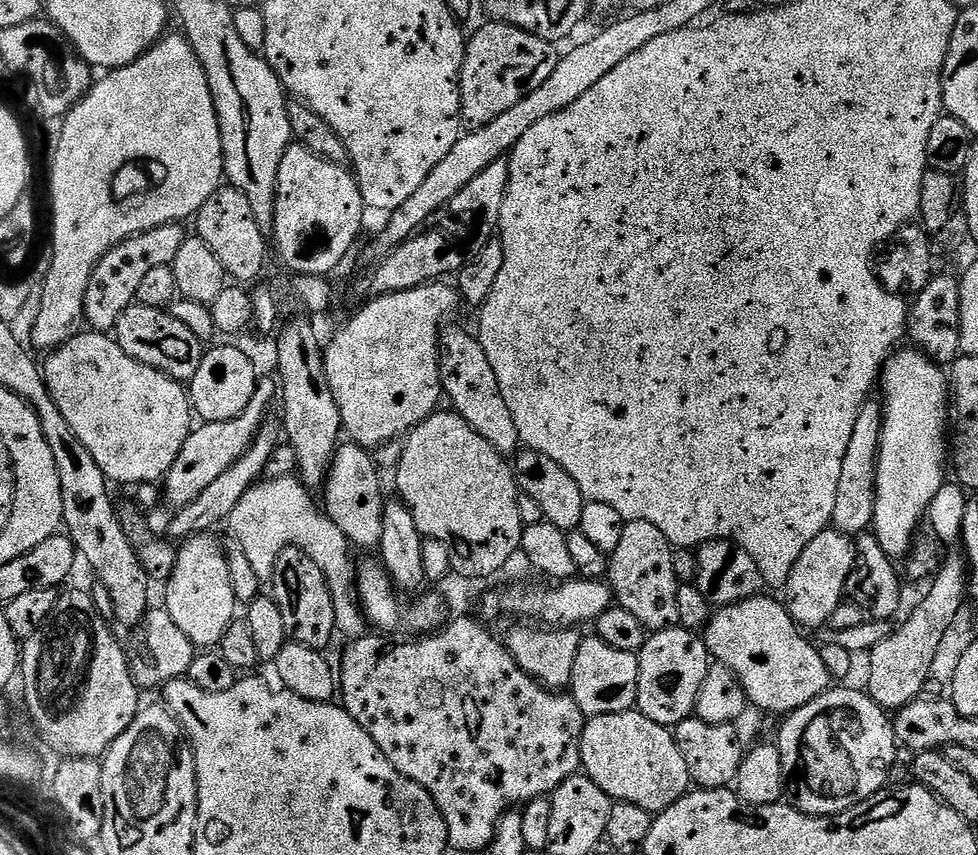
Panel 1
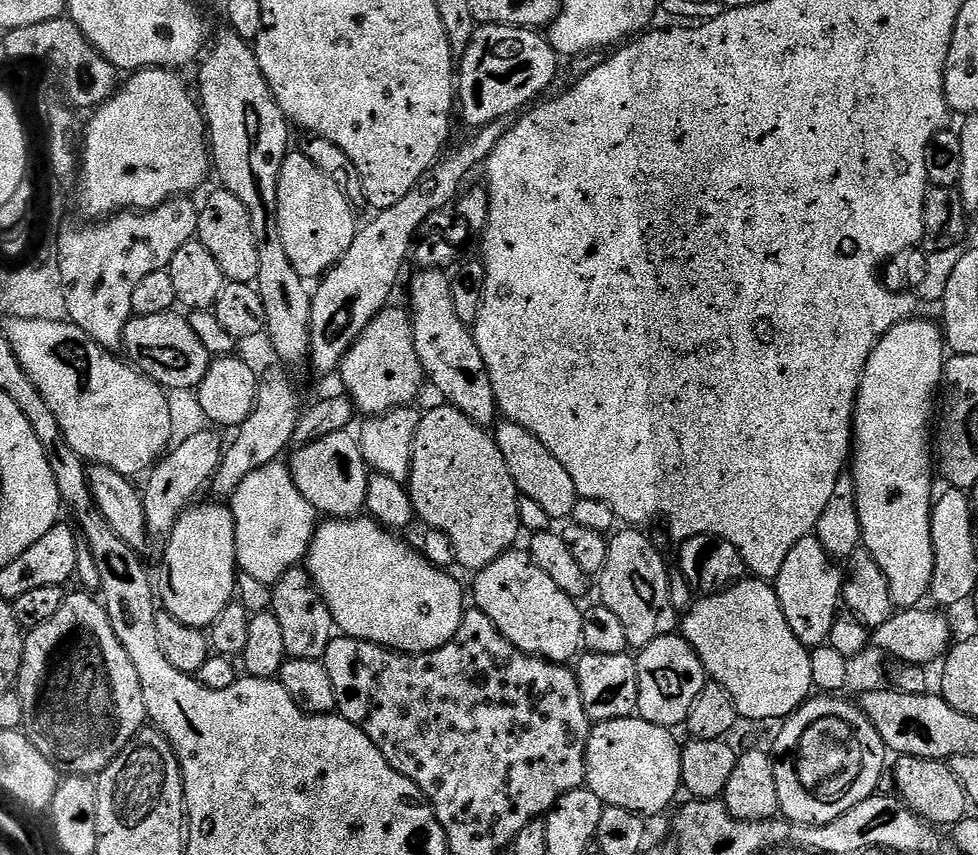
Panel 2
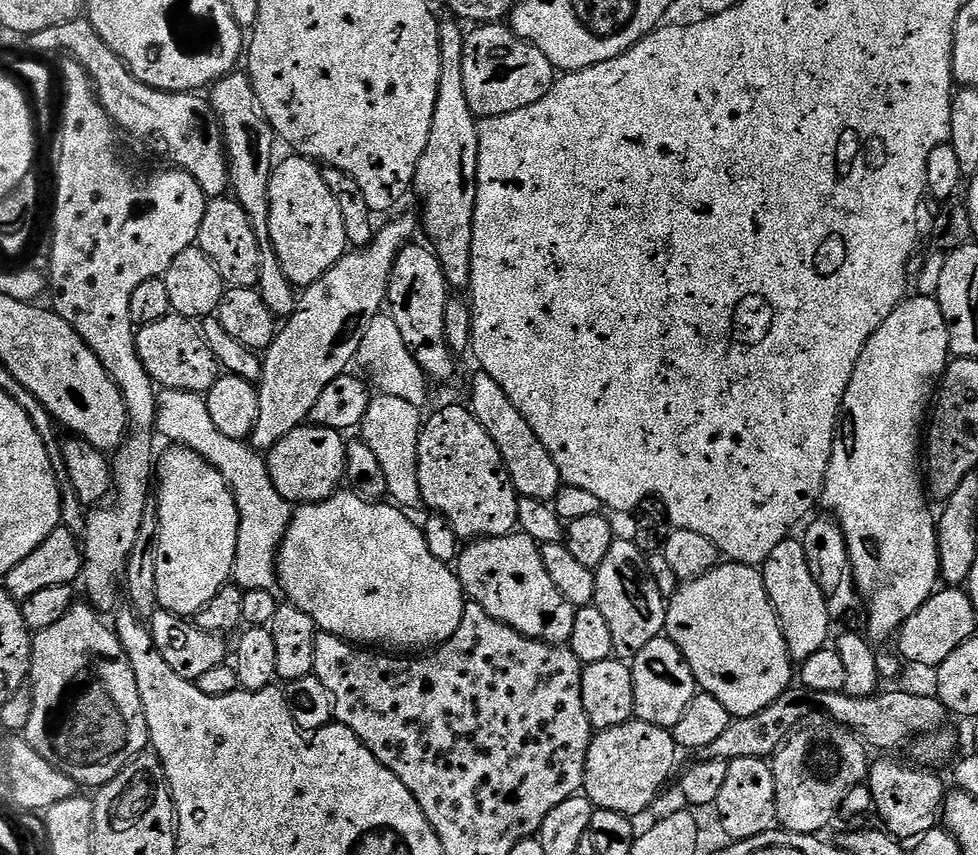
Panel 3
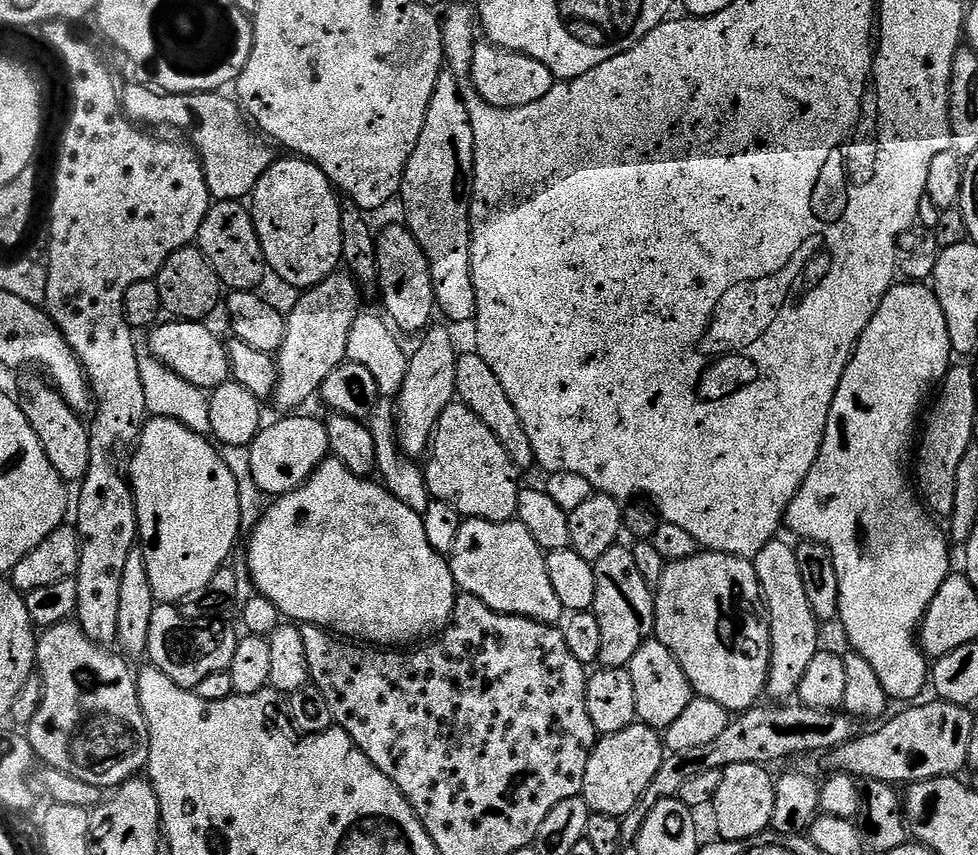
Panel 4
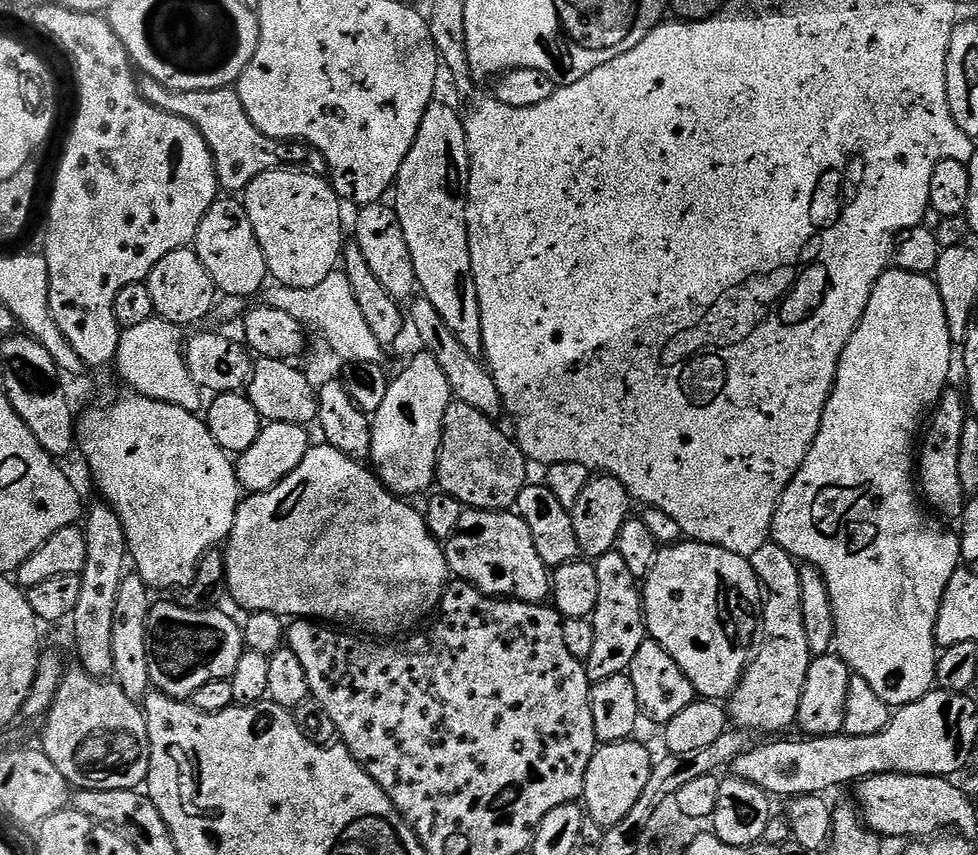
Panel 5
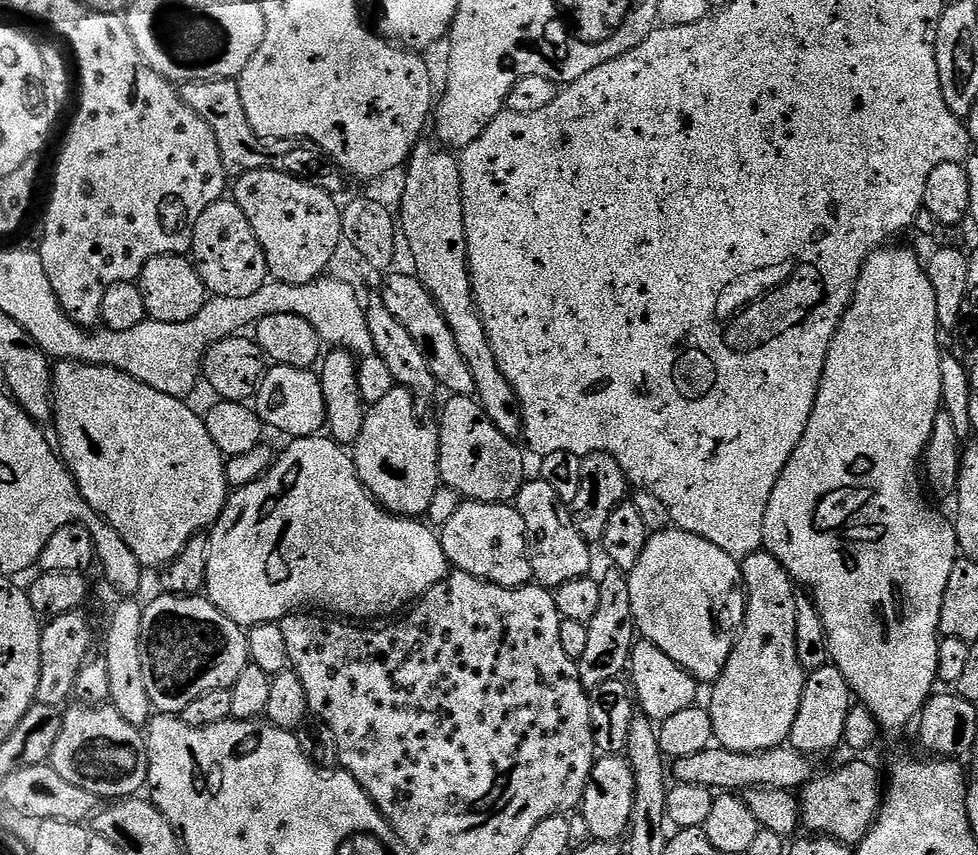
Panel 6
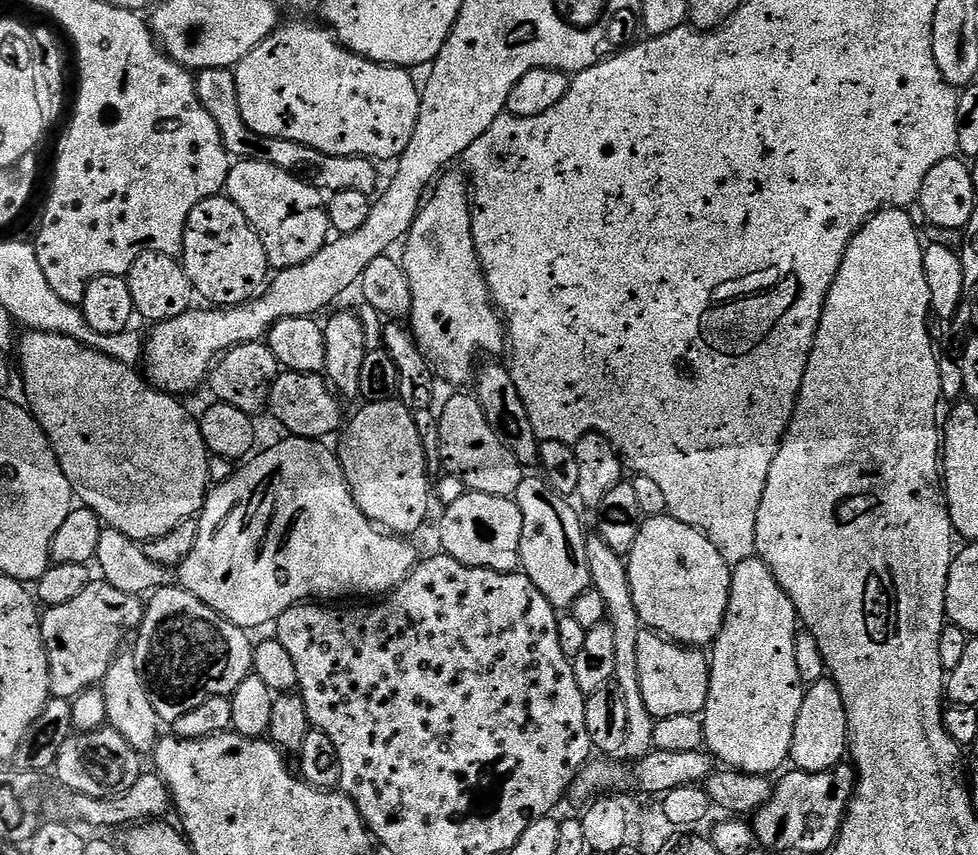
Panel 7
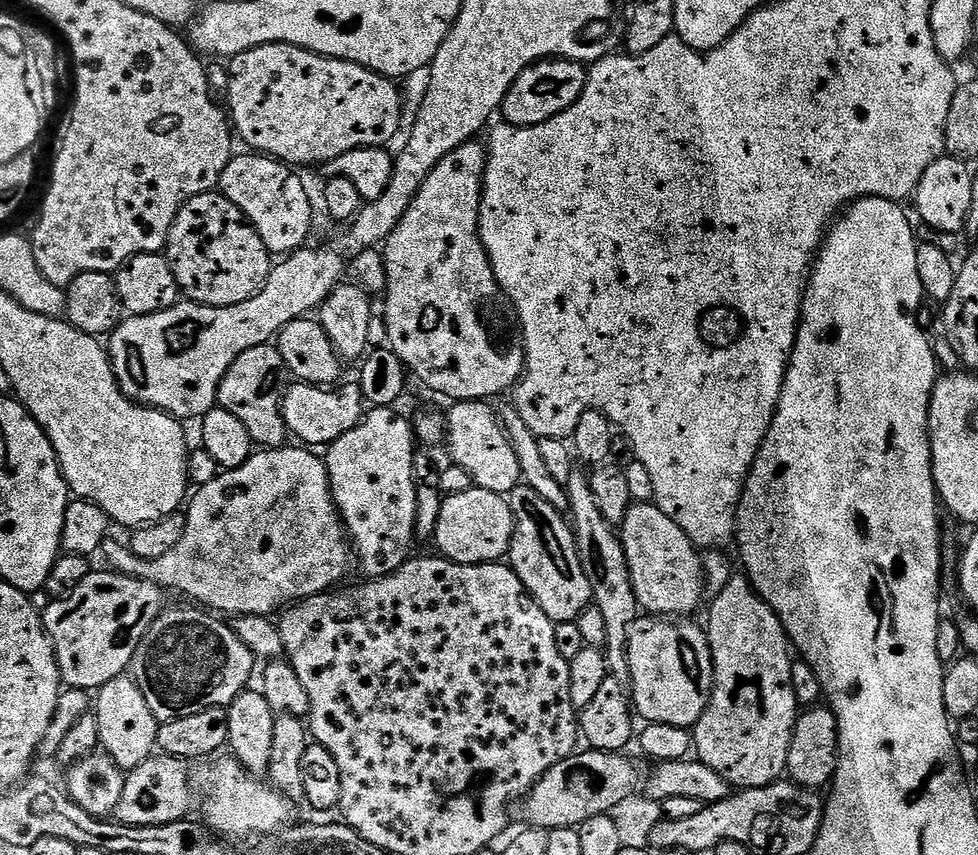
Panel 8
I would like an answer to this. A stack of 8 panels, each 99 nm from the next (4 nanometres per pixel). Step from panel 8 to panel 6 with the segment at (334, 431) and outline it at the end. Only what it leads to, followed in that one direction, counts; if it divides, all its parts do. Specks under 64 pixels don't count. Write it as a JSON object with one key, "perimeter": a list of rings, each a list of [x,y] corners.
{"perimeter":[[[272,364],[260,379],[260,388],[254,397],[256,413],[269,429],[281,432],[287,438],[315,436],[325,431],[326,398],[322,394],[322,382],[315,371],[295,368],[285,364]]]}

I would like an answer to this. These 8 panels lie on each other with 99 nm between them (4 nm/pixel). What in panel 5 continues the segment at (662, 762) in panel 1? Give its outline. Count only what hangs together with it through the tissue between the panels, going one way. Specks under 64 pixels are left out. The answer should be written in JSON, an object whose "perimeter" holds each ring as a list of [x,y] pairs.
{"perimeter":[[[633,738],[619,740],[613,744],[600,744],[594,758],[590,758],[590,766],[586,770],[582,807],[587,819],[598,822],[598,826],[606,830],[622,822],[622,818],[626,818],[626,814],[634,810],[642,790],[646,790],[646,782],[650,782],[654,756],[651,756],[647,746],[639,744],[638,740]]]}

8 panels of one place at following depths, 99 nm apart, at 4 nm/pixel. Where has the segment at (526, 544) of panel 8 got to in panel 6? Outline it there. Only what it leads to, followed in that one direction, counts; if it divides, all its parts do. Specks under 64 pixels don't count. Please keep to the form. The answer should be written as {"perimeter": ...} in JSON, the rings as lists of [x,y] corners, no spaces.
{"perimeter":[[[539,478],[529,479],[521,486],[514,506],[526,522],[528,557],[533,577],[543,587],[555,590],[562,582],[570,582],[593,571],[589,541],[584,540],[578,526],[574,526],[569,505],[558,498],[558,493],[548,483]]]}

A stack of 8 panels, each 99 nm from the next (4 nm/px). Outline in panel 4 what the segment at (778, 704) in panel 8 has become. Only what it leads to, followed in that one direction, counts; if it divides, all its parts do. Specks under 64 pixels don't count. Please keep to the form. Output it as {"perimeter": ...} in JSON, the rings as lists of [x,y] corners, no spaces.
{"perimeter":[[[783,538],[771,540],[754,557],[756,573],[760,579],[762,600],[766,605],[770,630],[772,631],[772,666],[768,671],[767,695],[776,702],[784,702],[797,695],[802,674],[810,667],[814,654],[821,651],[821,621],[816,619],[806,596],[802,582],[802,570],[798,570],[796,549]]]}

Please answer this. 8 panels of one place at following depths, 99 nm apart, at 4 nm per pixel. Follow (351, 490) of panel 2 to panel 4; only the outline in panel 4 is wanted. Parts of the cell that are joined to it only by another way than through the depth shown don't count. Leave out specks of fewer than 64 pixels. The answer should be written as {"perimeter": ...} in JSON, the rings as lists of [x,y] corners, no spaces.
{"perimeter":[[[284,414],[273,424],[265,423],[260,433],[252,440],[250,454],[250,474],[258,482],[258,490],[265,497],[275,498],[301,488],[316,471],[322,461],[329,459],[328,435],[324,420],[315,420],[304,414]]]}

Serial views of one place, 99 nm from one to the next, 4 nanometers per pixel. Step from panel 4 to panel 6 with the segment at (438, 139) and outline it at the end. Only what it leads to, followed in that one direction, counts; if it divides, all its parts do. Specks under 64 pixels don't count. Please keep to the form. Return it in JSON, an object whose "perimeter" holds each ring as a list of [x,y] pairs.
{"perimeter":[[[424,138],[409,156],[404,174],[398,224],[402,229],[403,243],[404,240],[408,243],[408,252],[416,267],[413,268],[414,275],[424,283],[438,310],[442,310],[454,334],[454,342],[458,342],[458,351],[462,353],[462,358],[466,358],[470,374],[474,374],[475,399],[486,410],[490,422],[494,422],[494,426],[498,426],[506,438],[519,441],[524,431],[522,402],[518,402],[514,386],[506,382],[506,374],[502,374],[498,358],[494,358],[494,350],[484,329],[484,320],[476,306],[476,295],[472,293],[459,159],[447,147],[436,142],[431,144],[428,138]]]}

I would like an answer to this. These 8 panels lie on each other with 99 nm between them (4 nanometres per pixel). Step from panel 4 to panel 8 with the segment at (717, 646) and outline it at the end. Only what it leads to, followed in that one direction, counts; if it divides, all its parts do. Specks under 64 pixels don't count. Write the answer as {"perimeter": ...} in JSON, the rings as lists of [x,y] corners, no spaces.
{"perimeter":[[[654,502],[633,503],[626,518],[618,525],[618,535],[624,547],[626,562],[630,566],[630,582],[634,586],[637,605],[656,618],[691,617],[688,615],[699,606],[700,599],[706,595],[706,585],[701,549],[693,544],[686,530],[682,530],[682,526],[674,522],[674,518],[666,518],[666,514],[662,514],[662,510]]]}

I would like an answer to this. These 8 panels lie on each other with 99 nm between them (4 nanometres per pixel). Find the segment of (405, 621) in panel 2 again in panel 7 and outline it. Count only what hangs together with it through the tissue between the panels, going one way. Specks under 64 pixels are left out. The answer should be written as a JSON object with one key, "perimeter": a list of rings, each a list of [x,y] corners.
{"perimeter":[[[289,435],[288,440],[280,440],[273,448],[265,452],[257,451],[243,466],[237,467],[234,474],[226,482],[215,485],[204,499],[204,509],[198,517],[198,542],[194,542],[194,550],[182,561],[178,569],[179,587],[185,588],[194,598],[198,598],[210,610],[214,610],[231,624],[237,624],[245,630],[260,628],[263,624],[271,625],[290,606],[308,602],[336,602],[339,596],[368,596],[364,598],[380,598],[397,588],[412,573],[418,563],[416,548],[408,538],[401,538],[381,530],[358,510],[358,502],[350,494],[350,486],[346,482],[346,474],[340,465],[340,457],[335,451],[327,448],[327,443],[319,440],[307,440],[301,436]]]}

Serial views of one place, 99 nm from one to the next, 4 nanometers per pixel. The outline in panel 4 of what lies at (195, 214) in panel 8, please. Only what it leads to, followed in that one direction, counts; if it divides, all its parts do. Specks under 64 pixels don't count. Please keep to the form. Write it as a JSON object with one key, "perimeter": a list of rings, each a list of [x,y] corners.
{"perimeter":[[[218,200],[209,207],[200,227],[198,247],[218,274],[225,289],[251,292],[261,287],[259,284],[263,282],[264,275],[269,275],[270,269],[264,263],[262,246],[258,242],[251,211],[241,201]]]}

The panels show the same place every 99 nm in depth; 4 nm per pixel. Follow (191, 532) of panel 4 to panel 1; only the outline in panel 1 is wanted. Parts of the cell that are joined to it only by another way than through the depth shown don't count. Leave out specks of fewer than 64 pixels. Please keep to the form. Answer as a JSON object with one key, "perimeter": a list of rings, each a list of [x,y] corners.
{"perimeter":[[[201,534],[191,536],[179,545],[176,553],[174,574],[166,582],[163,607],[167,608],[170,618],[197,649],[208,650],[219,645],[238,616],[238,605],[234,586],[230,582],[228,557],[225,549],[215,540],[215,535]]]}

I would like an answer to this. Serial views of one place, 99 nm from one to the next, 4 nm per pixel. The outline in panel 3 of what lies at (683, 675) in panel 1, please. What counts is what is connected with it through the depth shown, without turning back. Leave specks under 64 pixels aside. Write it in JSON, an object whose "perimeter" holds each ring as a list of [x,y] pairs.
{"perimeter":[[[662,635],[649,642],[631,661],[630,667],[634,682],[635,719],[671,730],[678,718],[686,714],[686,706],[690,706],[698,691],[694,674],[686,658],[682,658],[682,650],[678,650],[667,635]]]}

